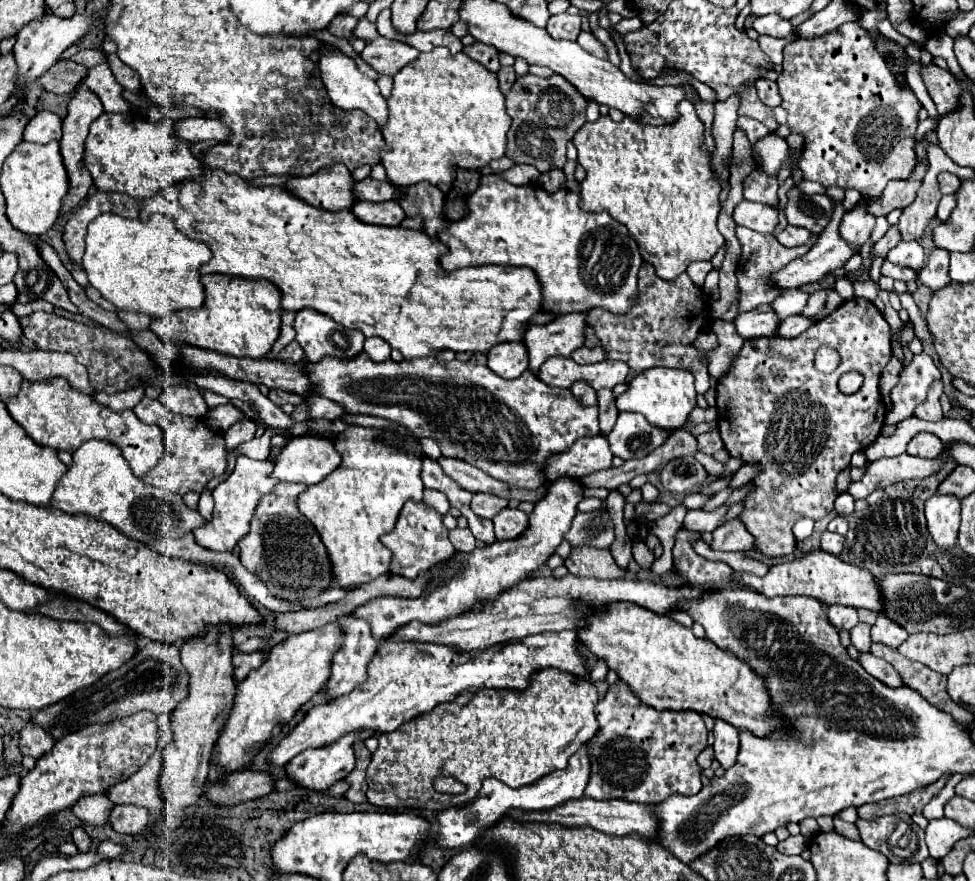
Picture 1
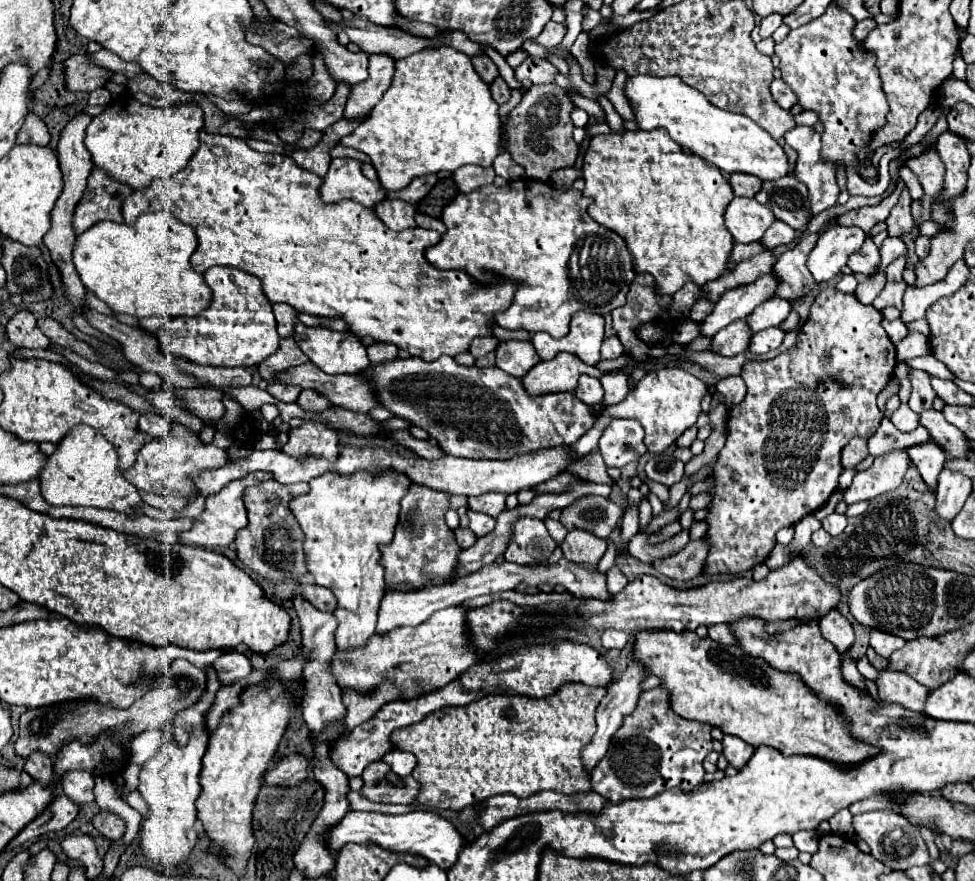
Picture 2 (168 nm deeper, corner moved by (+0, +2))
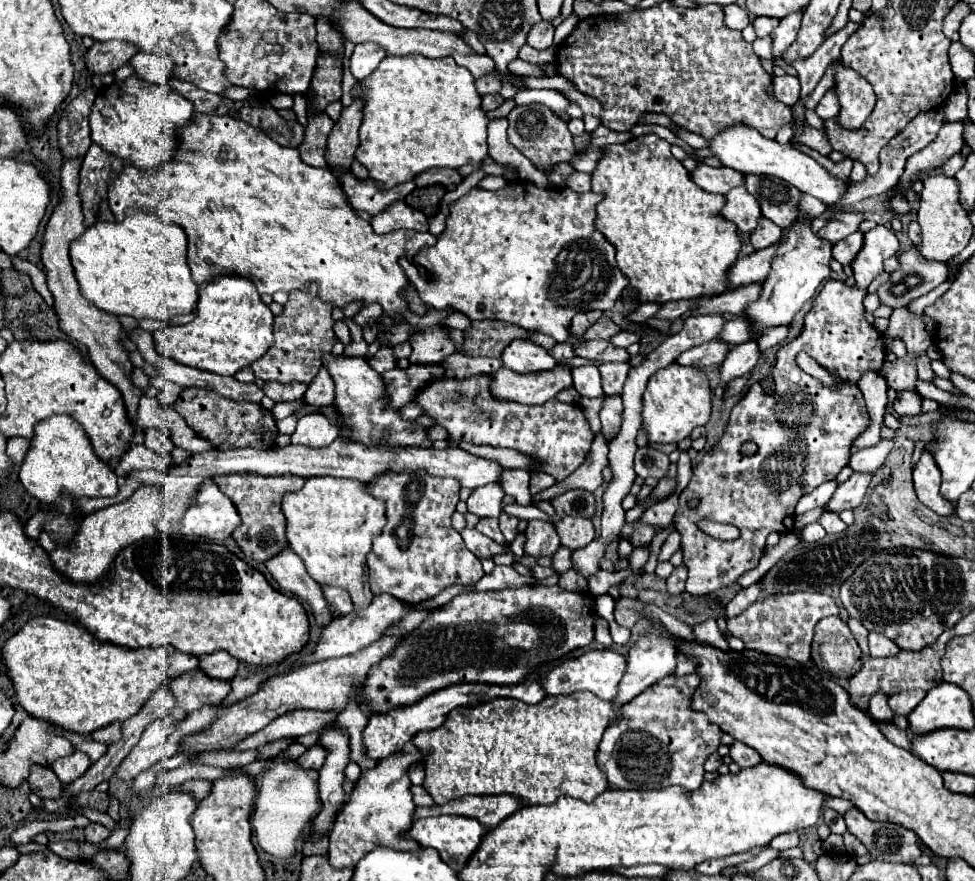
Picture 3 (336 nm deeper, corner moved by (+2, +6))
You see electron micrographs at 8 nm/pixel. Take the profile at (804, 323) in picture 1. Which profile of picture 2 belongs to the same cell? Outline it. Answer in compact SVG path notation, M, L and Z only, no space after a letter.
M779 326L765 328L765 330L757 332L757 334L753 334L749 350L753 354L765 354L769 350L777 350L783 344L783 338L785 338L785 330L783 328L779 328Z

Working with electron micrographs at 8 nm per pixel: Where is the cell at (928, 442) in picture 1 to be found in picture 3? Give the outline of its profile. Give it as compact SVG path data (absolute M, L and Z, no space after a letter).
M925 450L917 468L913 470L913 482L915 482L915 494L917 498L931 508L935 514L939 516L955 516L955 504L941 498L939 486L941 486L941 472L937 470L935 460L931 458L931 454Z

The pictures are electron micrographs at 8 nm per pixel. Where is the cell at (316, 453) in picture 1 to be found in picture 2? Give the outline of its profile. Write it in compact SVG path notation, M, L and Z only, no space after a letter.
M305 422L289 430L289 442L281 450L295 458L323 458L335 462L339 456L339 438L321 422Z

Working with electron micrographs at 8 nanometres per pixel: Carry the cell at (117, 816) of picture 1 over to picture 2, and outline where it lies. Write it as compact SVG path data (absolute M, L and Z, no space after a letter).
M101 810L95 818L93 818L93 826L103 834L107 836L109 840L117 840L125 834L125 822L113 814L111 810Z

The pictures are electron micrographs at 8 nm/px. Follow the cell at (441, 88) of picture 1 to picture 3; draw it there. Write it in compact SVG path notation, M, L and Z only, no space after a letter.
M387 56L379 68L351 90L353 98L363 98L363 120L359 128L361 144L357 148L357 162L369 170L369 178L383 188L413 180L417 174L437 168L461 168L465 164L479 164L487 156L487 116L481 110L481 96L475 90L475 78L469 70L457 66L453 58L425 58L417 56Z

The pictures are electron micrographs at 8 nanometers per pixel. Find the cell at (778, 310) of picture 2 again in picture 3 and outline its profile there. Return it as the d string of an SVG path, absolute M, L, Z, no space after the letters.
M739 316L739 318L731 318L725 326L723 326L723 330L721 330L721 334L717 336L717 340L723 340L723 342L727 342L729 346L735 346L735 344L743 344L743 342L747 342L749 338L751 338L751 322L745 318L745 316Z

